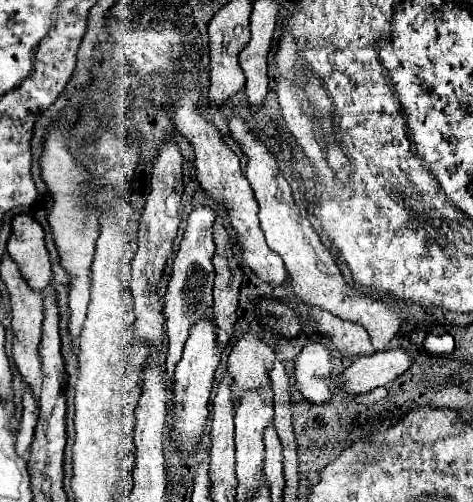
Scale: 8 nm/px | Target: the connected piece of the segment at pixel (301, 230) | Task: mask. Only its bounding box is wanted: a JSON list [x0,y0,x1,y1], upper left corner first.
[229,117,403,351]

